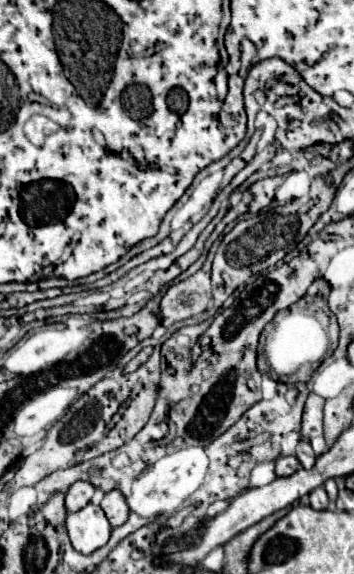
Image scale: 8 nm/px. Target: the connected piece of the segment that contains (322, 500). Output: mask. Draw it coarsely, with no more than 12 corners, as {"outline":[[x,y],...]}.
{"outline":[[320,486],[310,492],[310,506],[314,510],[328,508],[328,494]]}

